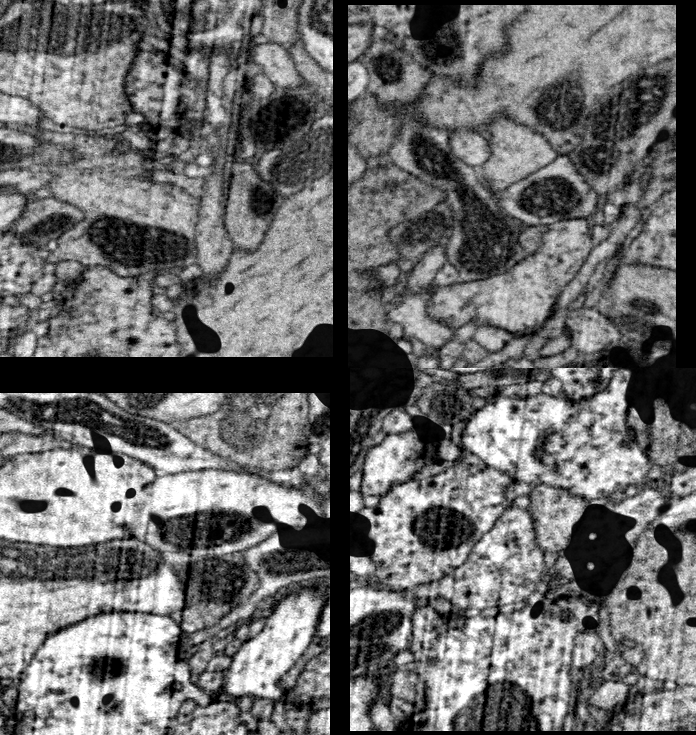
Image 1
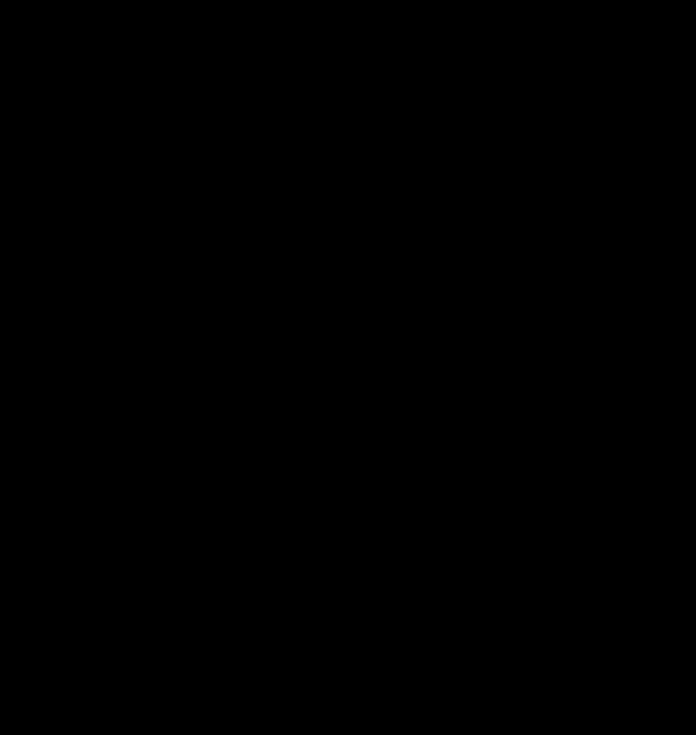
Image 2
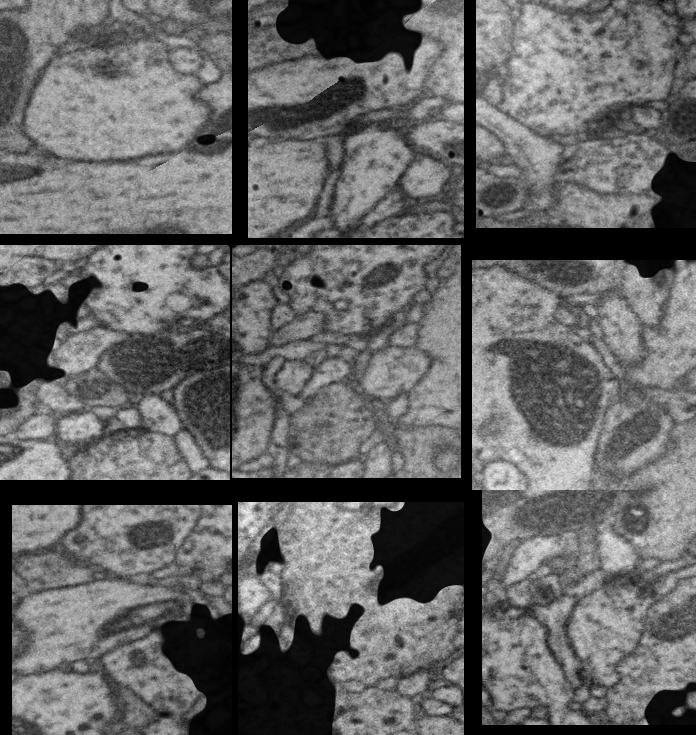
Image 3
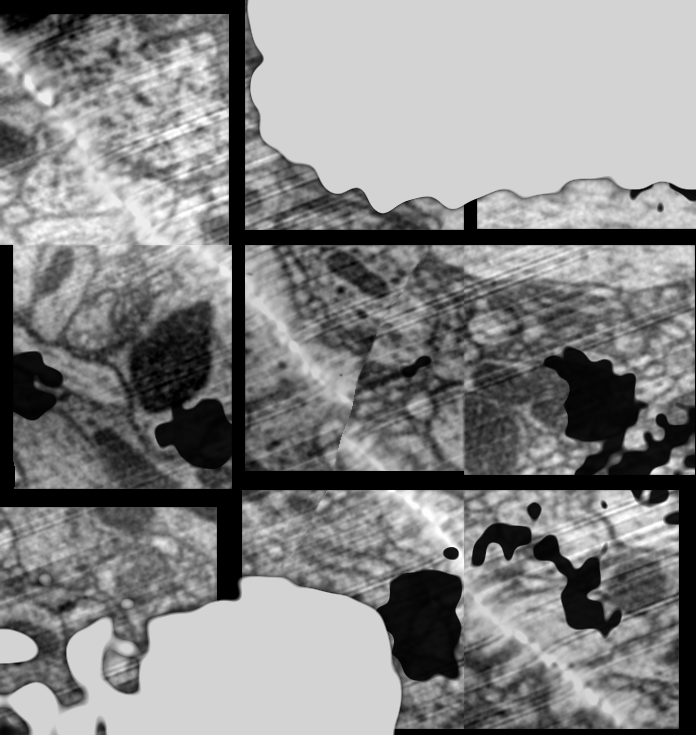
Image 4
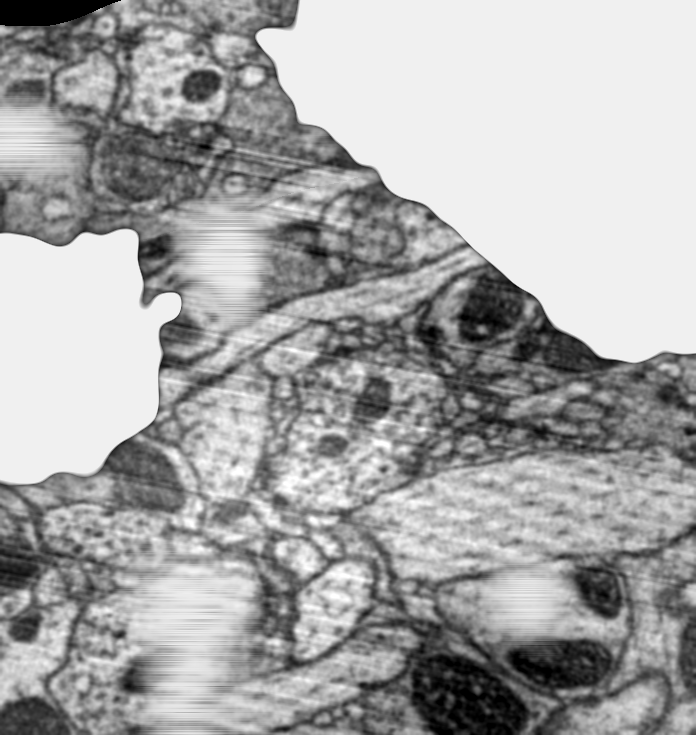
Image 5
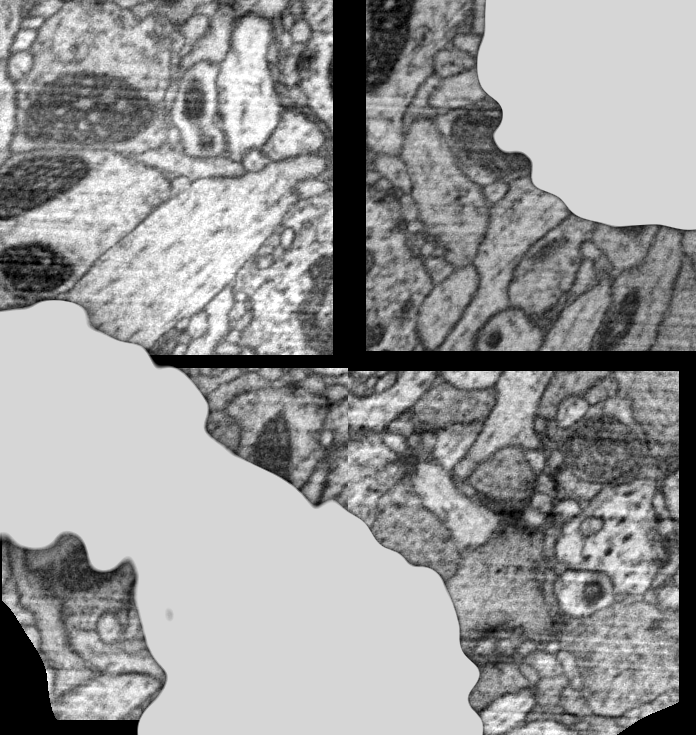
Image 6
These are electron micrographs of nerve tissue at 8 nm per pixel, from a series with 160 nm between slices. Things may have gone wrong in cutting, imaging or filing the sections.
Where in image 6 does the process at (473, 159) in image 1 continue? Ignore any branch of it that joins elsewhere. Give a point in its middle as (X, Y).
(511, 339)

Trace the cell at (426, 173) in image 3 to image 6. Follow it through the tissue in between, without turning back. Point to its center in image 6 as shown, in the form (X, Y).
(298, 135)

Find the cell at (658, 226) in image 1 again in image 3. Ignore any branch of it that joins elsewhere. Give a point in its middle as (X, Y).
(673, 674)

